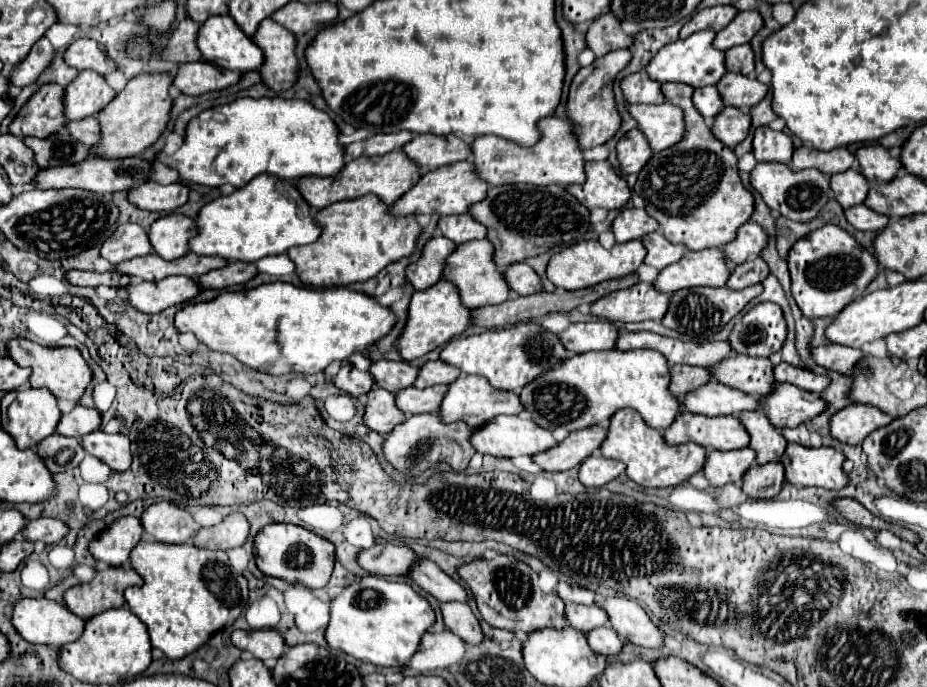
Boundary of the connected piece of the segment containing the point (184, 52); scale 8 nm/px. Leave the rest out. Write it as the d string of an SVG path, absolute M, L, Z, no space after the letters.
M186 18L180 22L180 26L172 32L168 40L168 48L162 50L164 60L176 60L176 62L198 62L202 60L202 52L198 50L196 38L198 38L200 24Z

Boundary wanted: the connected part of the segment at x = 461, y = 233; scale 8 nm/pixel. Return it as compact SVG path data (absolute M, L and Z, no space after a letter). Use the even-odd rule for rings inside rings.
M470 214L464 216L444 216L438 222L438 230L454 240L456 244L464 244L468 240L482 240L486 238L486 226L478 224Z

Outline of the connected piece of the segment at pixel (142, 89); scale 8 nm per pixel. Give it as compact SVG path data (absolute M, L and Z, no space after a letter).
M170 72L134 76L128 86L100 112L100 116L96 116L102 126L102 138L100 146L92 148L92 156L128 158L138 156L148 146L152 146L166 130L166 124L170 120L170 110L174 104L172 80L174 76Z

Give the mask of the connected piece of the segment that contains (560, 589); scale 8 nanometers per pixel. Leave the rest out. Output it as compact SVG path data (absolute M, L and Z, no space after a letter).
M558 582L556 584L556 594L564 600L564 602L576 602L576 604L594 604L594 592L588 588L580 588L580 586L570 586L566 582Z

